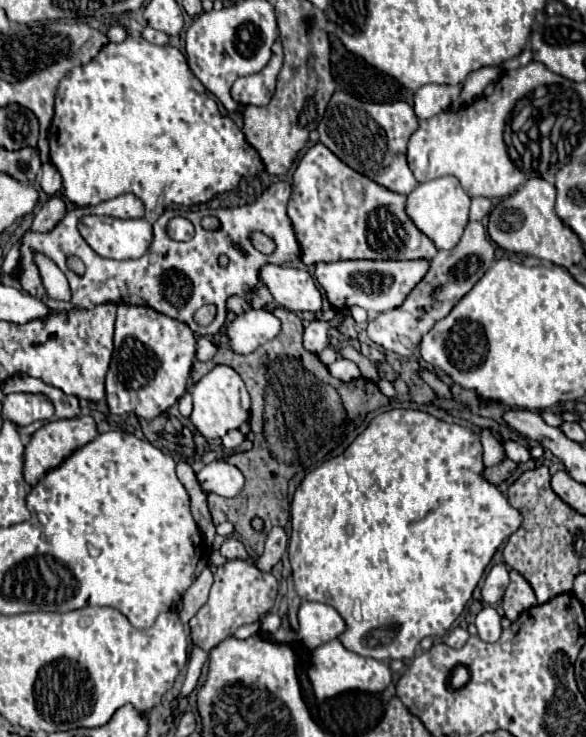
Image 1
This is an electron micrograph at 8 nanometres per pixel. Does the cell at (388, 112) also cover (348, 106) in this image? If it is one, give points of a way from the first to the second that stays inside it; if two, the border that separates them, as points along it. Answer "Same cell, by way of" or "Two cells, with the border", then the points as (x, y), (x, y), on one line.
Same cell, by way of (381, 116), (371, 110)

